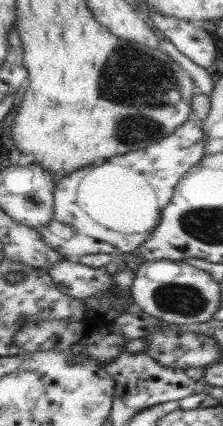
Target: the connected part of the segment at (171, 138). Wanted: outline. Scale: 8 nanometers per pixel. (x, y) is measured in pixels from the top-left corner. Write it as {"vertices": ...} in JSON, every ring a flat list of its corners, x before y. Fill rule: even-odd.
{"vertices":[[191,115,187,121,177,126,167,137,161,138,161,141,143,149,133,150,121,155,113,155,109,159,102,161,105,163,114,163,121,167,131,169,133,173,143,175,147,185,155,191,155,201,161,211,173,197,174,187,179,183,181,177,185,175,196,163,199,163,206,154,206,135,201,129,201,121]]}

